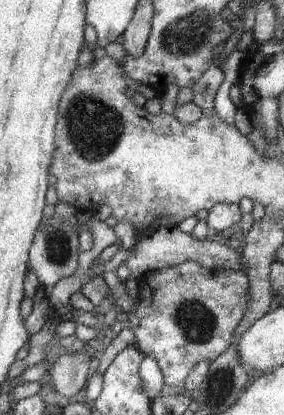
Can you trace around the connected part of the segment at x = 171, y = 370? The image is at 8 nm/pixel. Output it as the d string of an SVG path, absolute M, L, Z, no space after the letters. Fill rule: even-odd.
M185 261L141 278L134 311L128 315L128 326L135 334L134 339L140 351L145 357L154 358L159 365L164 384L175 388L183 387L185 378L195 370L199 362L207 360L212 363L230 347L234 332L248 309L249 287L245 273L231 269L212 271L193 261Z

